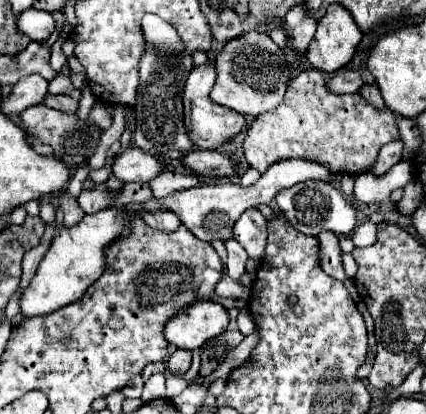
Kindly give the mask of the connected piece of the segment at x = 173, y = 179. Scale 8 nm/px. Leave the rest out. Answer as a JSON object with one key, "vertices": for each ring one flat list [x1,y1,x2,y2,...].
{"vertices":[[164,171,162,175,158,175,156,179,150,181,150,189,152,189,154,197,166,197,172,191,188,189,188,187,194,187,194,185,200,185,200,183,202,181,198,177,180,175,180,173,174,173,174,171]]}

